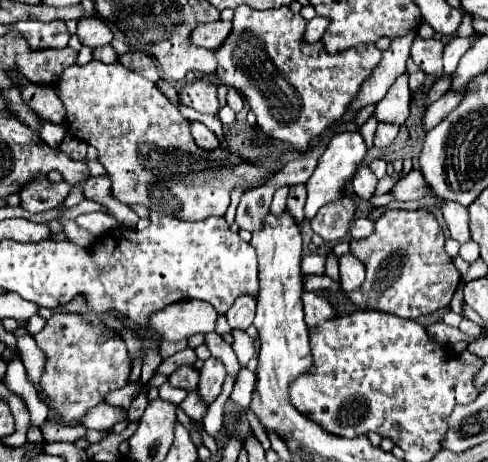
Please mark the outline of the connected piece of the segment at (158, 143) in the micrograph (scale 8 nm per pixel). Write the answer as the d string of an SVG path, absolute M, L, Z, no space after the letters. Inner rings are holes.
M91 61L85 67L67 67L55 83L55 91L67 109L69 133L99 151L99 163L107 169L107 175L111 177L111 191L121 203L141 203L149 209L181 217L181 221L199 221L211 215L225 215L231 187L227 187L223 181L215 181L215 177L207 171L191 171L185 175L185 161L189 165L201 165L207 153L197 149L189 119L185 119L179 109L169 103L169 99L155 87L155 83L125 69L121 63L105 65L101 61Z

